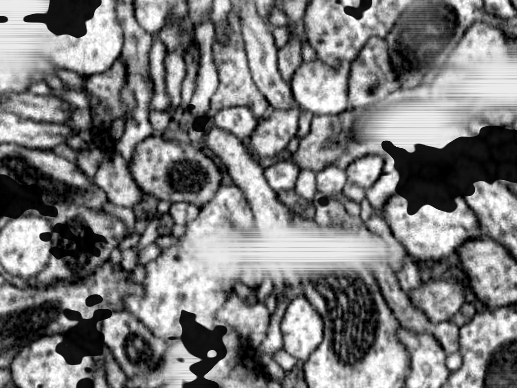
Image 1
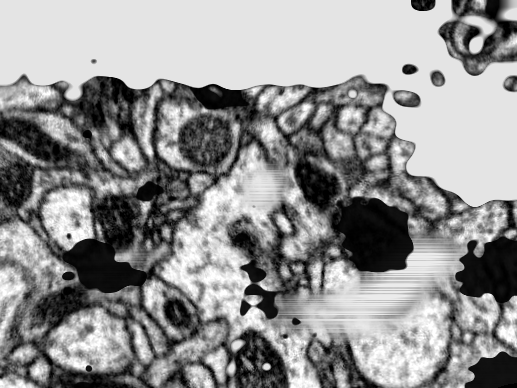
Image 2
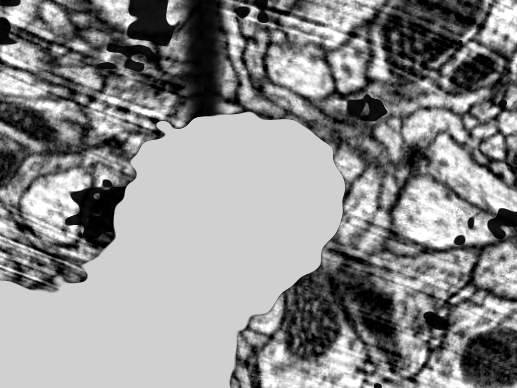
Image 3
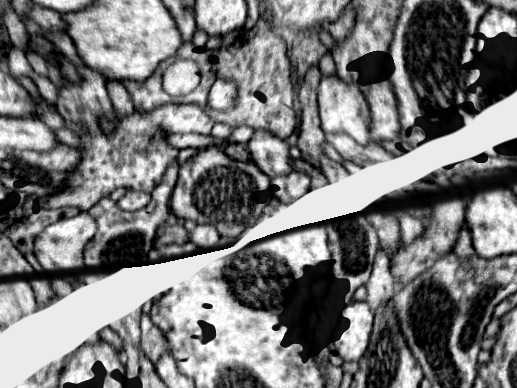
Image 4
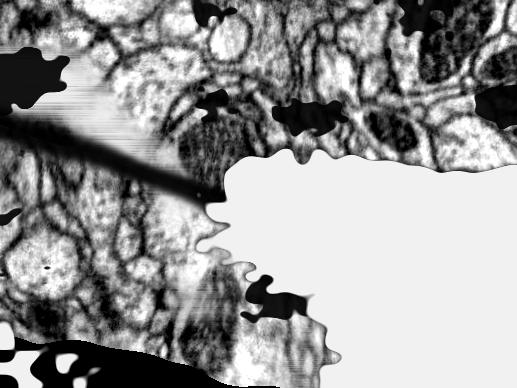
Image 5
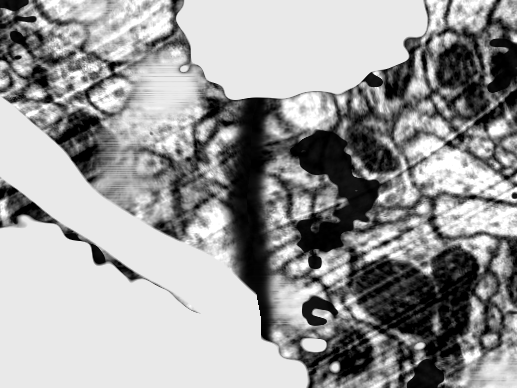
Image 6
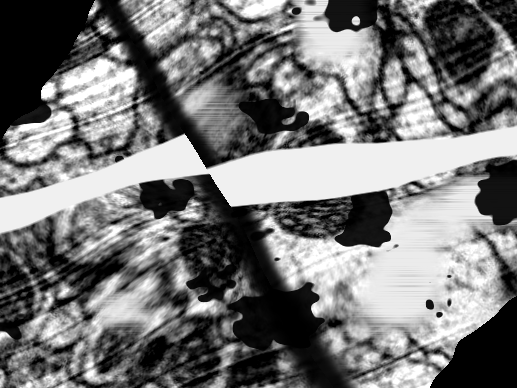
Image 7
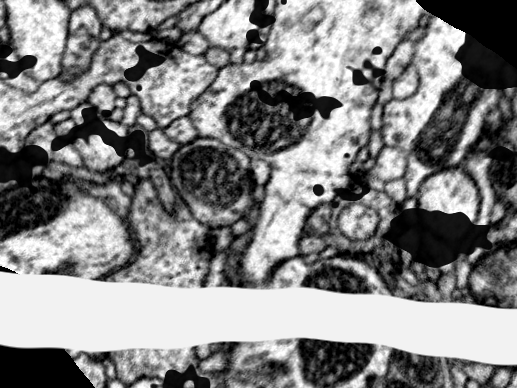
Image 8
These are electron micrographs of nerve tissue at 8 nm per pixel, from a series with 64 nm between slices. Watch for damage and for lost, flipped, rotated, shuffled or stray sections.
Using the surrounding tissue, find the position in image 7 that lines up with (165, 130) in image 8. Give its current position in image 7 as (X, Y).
(292, 62)

